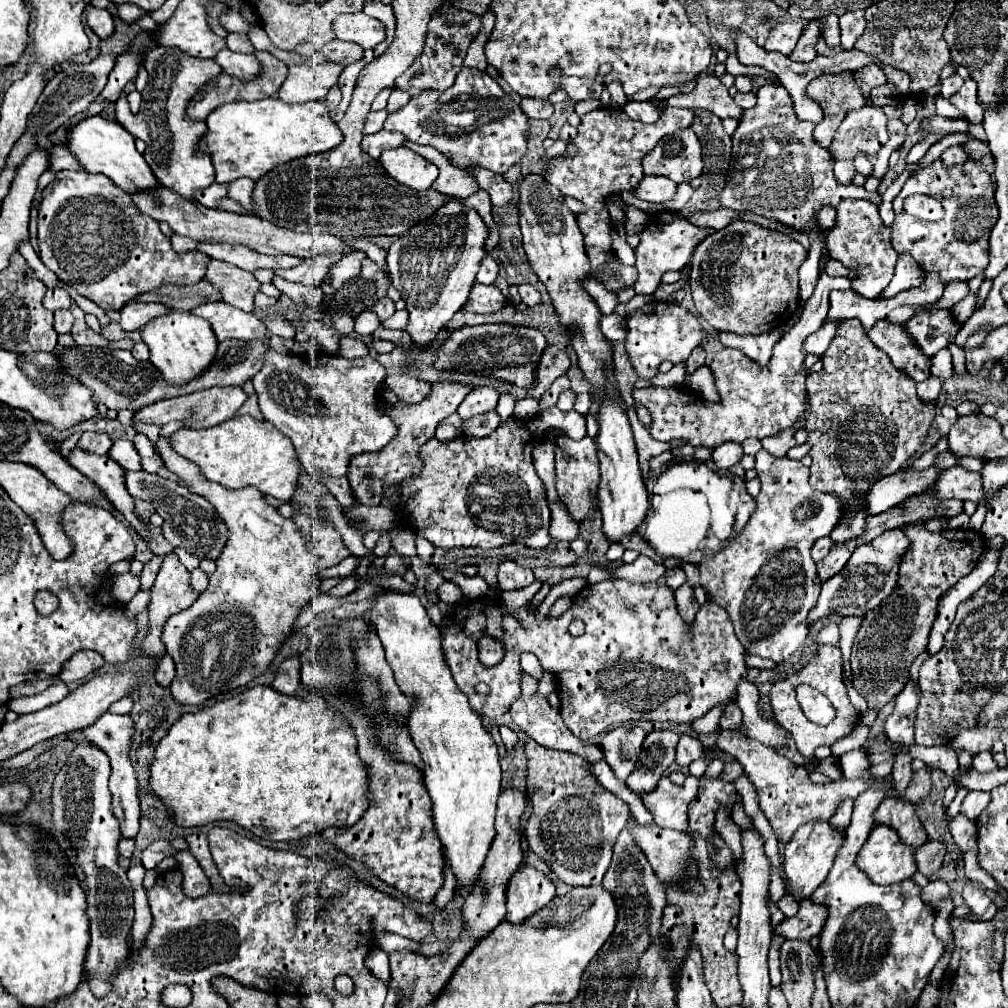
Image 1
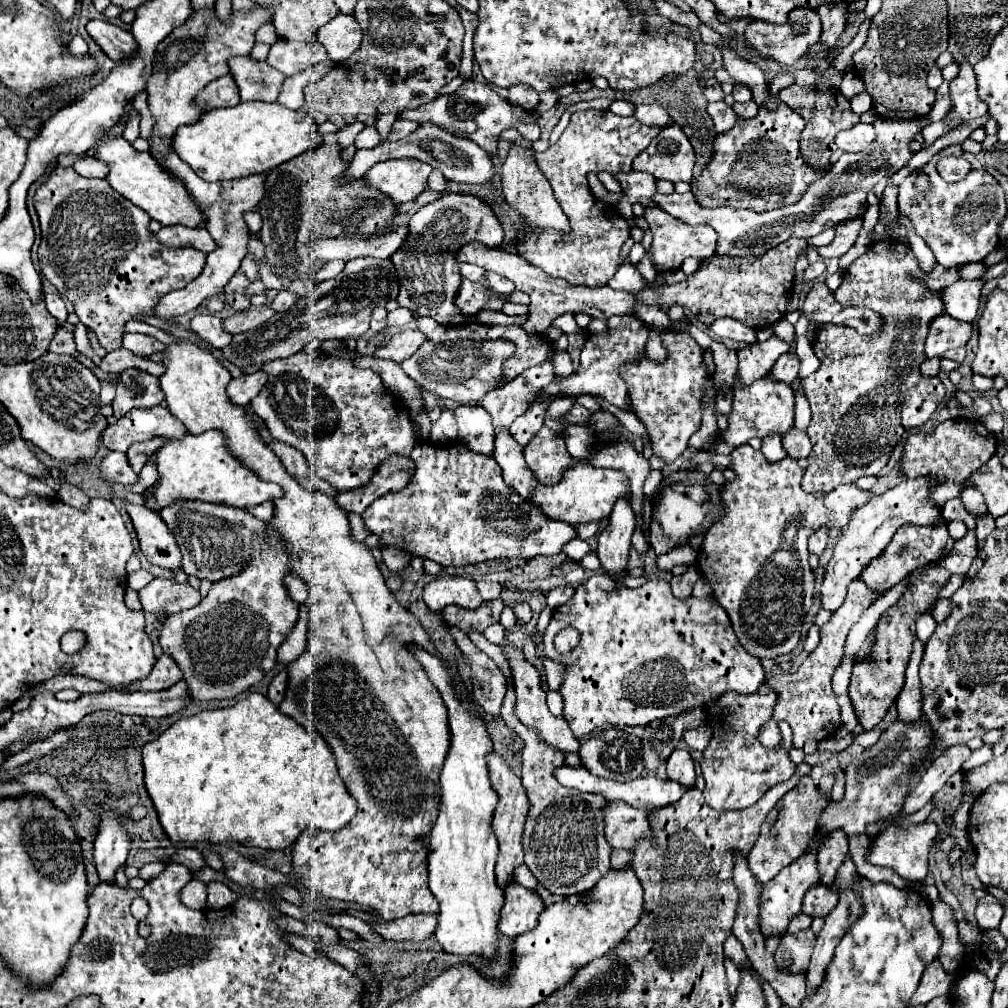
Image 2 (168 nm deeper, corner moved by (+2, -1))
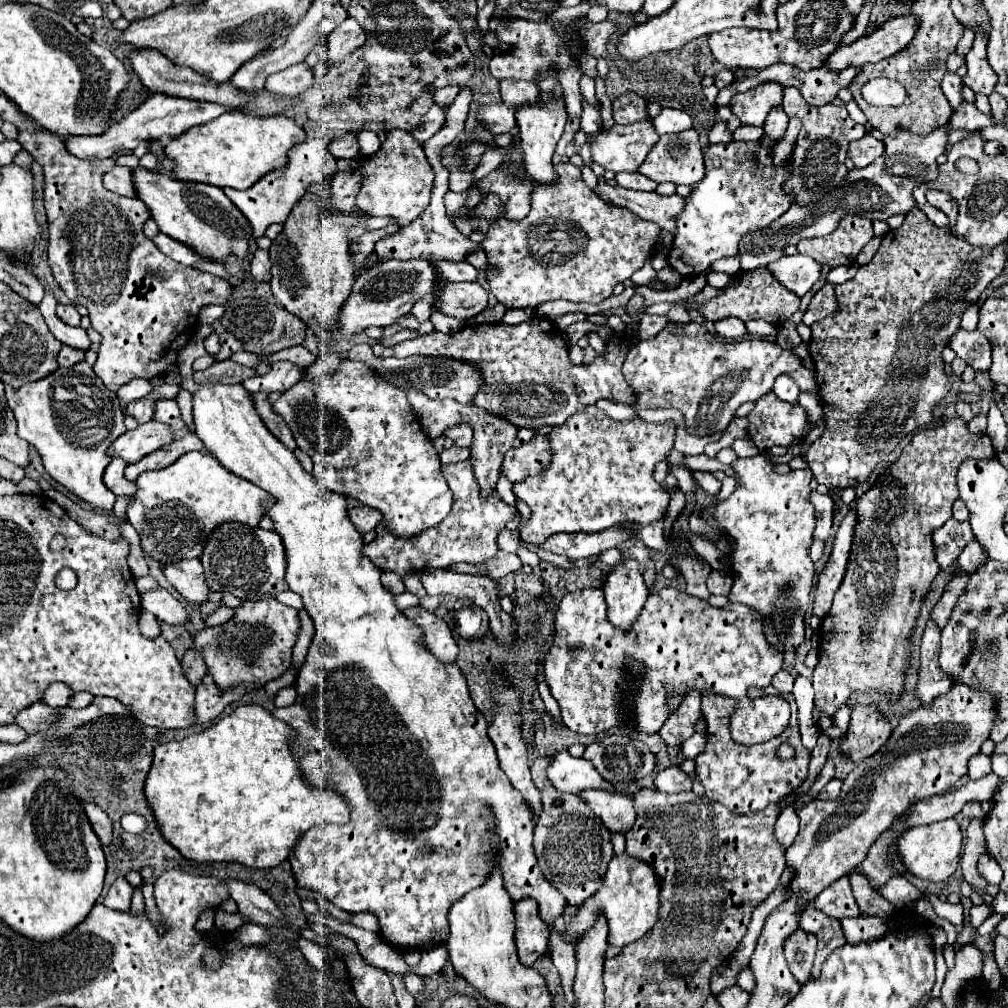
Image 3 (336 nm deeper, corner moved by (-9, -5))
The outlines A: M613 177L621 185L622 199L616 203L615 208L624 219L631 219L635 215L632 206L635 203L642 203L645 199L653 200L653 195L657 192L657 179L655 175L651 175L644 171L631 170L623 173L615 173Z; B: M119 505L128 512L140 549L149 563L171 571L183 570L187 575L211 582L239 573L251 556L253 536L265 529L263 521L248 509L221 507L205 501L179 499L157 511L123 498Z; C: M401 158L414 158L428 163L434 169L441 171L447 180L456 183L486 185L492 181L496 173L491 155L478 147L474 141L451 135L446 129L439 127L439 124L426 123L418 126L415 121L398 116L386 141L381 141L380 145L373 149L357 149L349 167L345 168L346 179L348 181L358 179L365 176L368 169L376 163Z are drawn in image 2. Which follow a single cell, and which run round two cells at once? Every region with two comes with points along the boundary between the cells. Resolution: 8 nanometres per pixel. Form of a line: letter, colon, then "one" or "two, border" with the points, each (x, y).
A: one
B: two, border (158, 510), (159, 517), (173, 536), (179, 550), (181, 569)
C: two, border (418, 128), (404, 138), (392, 141), (387, 140)

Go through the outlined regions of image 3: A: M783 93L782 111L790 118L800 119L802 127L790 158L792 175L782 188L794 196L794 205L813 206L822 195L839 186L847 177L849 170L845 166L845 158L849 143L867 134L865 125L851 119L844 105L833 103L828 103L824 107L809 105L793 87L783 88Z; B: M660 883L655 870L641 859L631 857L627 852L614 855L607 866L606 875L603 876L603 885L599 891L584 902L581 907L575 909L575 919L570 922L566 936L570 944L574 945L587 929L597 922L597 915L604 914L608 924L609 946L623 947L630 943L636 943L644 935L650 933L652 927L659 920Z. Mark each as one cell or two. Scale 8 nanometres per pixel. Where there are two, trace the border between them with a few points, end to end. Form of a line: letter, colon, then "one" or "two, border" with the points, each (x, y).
A: one
B: one

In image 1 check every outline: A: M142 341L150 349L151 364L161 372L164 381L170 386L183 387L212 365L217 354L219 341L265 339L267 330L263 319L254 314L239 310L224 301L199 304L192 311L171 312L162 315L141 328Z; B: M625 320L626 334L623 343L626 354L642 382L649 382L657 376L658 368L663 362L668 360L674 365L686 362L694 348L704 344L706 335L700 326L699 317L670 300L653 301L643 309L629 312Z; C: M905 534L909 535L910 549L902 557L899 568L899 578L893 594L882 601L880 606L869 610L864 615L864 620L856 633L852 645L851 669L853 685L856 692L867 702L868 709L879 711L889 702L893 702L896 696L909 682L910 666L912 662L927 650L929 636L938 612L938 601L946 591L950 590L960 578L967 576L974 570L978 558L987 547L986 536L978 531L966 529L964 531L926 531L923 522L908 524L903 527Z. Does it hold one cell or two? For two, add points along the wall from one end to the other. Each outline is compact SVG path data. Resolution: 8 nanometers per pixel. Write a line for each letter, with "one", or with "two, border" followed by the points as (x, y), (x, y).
A: two, border (190, 312), (202, 317), (209, 324), (218, 341)
B: one
C: one

